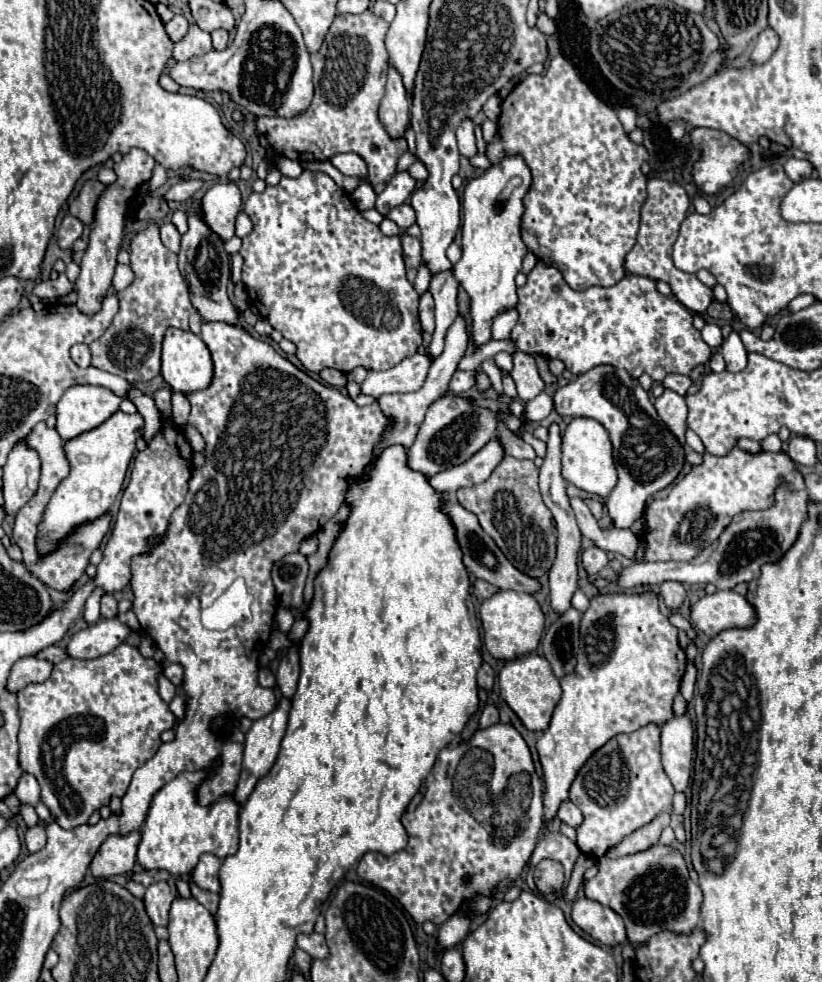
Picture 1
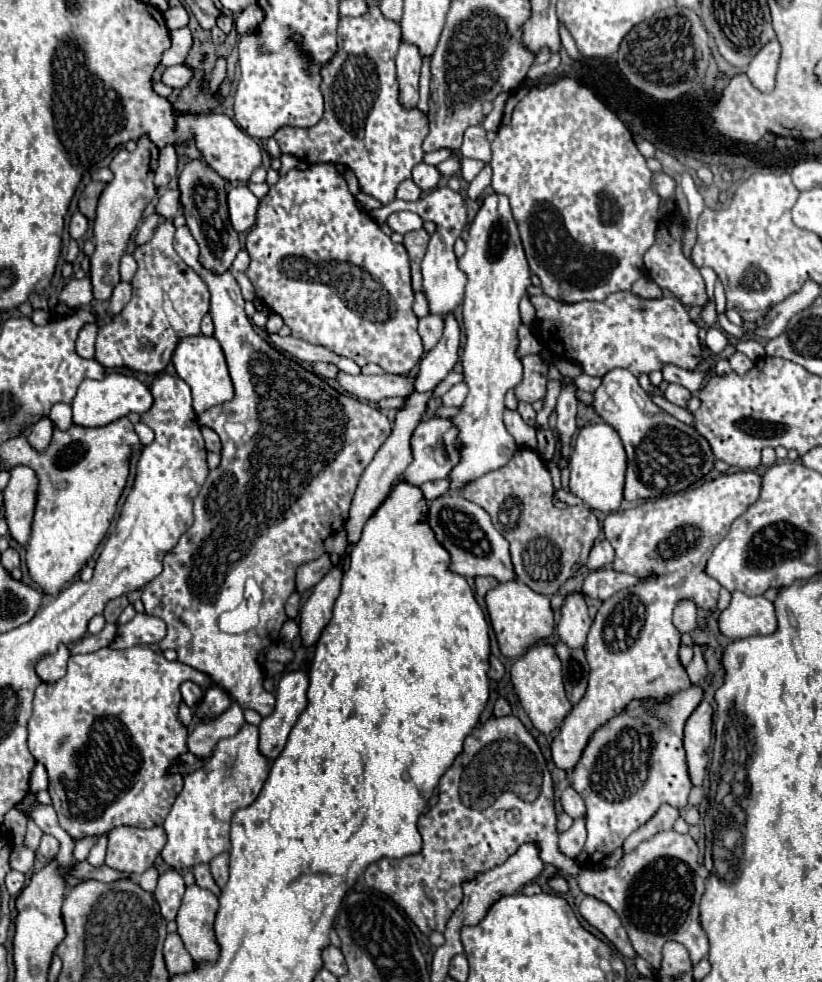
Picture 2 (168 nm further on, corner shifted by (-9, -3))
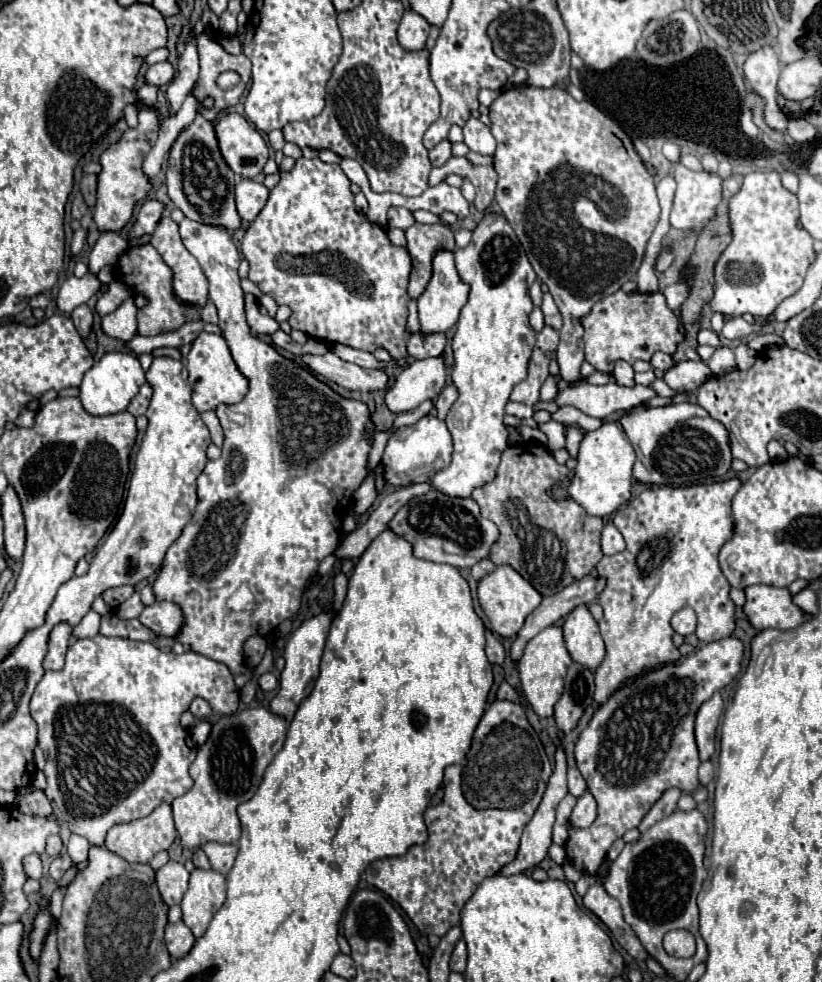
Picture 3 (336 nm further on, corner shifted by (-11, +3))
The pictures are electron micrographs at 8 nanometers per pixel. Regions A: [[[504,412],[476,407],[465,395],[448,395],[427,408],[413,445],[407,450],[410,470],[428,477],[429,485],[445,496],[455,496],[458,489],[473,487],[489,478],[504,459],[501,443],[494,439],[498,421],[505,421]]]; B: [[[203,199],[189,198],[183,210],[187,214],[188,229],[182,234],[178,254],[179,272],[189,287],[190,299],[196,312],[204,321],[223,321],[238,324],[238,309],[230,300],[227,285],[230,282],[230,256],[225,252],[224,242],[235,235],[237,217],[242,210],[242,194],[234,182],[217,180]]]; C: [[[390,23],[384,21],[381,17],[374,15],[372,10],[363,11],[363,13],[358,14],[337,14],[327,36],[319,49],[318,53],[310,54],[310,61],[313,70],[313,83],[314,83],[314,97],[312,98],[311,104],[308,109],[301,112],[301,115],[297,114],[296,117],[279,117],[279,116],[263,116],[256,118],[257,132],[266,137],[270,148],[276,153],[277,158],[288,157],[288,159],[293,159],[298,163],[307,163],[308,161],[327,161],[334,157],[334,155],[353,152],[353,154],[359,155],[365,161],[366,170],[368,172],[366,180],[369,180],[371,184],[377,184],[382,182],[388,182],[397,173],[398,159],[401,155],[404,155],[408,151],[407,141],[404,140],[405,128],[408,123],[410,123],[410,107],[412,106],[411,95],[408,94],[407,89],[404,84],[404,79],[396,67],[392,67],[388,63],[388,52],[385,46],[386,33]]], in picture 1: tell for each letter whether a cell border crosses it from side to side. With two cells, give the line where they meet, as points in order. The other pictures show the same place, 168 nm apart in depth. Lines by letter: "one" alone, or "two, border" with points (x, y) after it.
A: two, border (493, 438), (463, 462), (445, 468), (428, 478)
B: two, border (198, 199), (204, 221), (223, 242)
C: two, border (391, 65), (385, 72), (385, 85), (377, 114), (384, 128), (394, 138), (402, 139)

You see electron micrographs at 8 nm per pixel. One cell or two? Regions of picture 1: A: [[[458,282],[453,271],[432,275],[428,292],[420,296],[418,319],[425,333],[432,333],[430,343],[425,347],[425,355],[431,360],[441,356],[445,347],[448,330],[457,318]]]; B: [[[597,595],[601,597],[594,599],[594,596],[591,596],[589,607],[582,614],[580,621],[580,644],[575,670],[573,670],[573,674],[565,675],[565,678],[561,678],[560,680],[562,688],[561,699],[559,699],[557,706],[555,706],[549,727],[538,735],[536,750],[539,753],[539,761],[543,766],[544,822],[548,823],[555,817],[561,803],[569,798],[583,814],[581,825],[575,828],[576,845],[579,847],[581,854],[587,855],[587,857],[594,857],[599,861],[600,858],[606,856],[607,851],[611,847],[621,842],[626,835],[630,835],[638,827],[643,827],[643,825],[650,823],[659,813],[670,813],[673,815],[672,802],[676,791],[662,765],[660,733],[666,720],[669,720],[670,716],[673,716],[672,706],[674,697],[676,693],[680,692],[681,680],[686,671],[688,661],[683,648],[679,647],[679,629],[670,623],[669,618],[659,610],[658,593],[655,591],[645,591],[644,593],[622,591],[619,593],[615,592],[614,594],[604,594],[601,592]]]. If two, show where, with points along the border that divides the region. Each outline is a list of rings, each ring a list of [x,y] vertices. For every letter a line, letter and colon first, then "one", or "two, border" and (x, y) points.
A: two, border (428, 291), (433, 300), (434, 328), (432, 332)
B: two, border (662, 725), (649, 722), (629, 732), (611, 736), (578, 769), (568, 788), (569, 797)

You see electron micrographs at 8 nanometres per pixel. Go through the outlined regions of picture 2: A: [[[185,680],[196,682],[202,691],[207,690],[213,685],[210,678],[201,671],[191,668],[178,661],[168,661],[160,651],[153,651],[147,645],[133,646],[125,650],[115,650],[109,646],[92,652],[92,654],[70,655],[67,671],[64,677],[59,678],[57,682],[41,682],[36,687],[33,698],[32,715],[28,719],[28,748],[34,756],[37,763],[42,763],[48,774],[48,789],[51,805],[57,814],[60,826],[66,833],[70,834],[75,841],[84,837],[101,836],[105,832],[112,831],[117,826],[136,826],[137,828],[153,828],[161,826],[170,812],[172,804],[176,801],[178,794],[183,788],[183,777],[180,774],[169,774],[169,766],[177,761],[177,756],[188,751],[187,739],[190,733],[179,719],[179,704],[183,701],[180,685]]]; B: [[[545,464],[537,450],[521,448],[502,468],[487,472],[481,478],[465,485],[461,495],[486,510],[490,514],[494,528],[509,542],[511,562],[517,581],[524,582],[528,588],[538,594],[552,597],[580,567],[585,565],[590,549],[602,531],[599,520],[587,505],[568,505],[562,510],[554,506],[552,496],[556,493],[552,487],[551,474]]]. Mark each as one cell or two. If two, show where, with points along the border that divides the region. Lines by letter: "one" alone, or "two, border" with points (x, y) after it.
A: one
B: one

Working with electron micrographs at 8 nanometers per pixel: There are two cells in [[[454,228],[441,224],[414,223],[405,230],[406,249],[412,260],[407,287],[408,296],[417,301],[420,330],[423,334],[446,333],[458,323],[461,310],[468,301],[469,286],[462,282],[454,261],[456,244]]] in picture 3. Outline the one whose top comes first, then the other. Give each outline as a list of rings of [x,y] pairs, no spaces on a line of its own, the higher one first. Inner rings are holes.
[[[414,223],[405,230],[406,249],[412,260],[407,287],[408,296],[417,301],[432,279],[434,256],[440,251],[455,253],[454,228],[441,224]]]
[[[437,252],[432,264],[432,279],[417,299],[420,330],[423,334],[446,333],[458,323],[461,310],[468,301],[469,286],[462,282],[454,261],[454,253]]]

